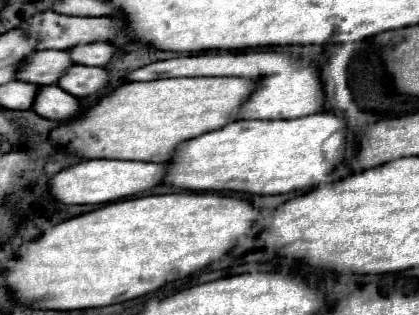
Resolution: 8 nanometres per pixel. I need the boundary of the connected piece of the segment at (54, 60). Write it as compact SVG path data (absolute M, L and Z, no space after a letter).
M38 50L26 60L26 64L22 64L18 80L38 86L56 84L68 66L72 66L72 60L64 50Z

